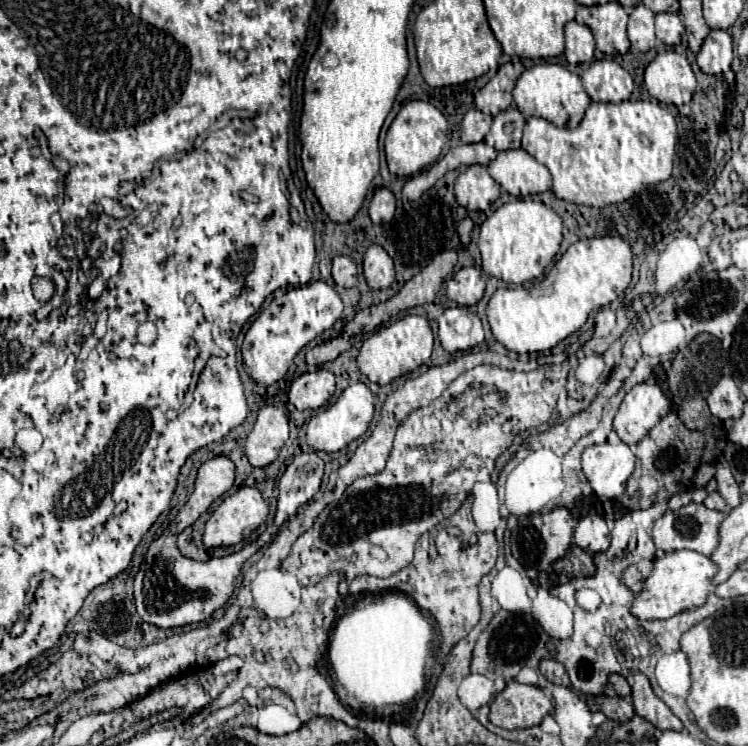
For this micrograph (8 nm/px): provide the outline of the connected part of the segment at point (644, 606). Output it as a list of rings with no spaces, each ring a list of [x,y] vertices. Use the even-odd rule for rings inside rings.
[[[692,550],[662,552],[654,558],[654,570],[644,580],[644,588],[632,602],[632,616],[638,620],[666,620],[684,610],[702,606],[708,598],[710,582],[716,574],[716,566],[708,556]]]

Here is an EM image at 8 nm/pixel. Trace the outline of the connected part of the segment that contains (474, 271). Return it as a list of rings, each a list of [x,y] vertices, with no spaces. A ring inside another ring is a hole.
[[[476,266],[460,268],[452,278],[446,282],[446,296],[460,306],[474,306],[484,296],[486,276]]]

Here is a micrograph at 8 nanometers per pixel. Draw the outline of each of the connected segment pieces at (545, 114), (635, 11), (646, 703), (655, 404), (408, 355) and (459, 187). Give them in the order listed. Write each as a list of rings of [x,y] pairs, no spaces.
[[[540,62],[540,64],[534,64],[528,70],[524,70],[522,76],[518,78],[518,82],[514,86],[514,102],[526,118],[538,116],[538,118],[550,120],[556,126],[576,128],[592,100],[586,94],[580,76],[572,74],[568,68],[564,68],[560,64]]]
[[[642,2],[630,10],[628,20],[628,40],[632,44],[632,50],[646,52],[656,46],[654,36],[654,12],[646,8]]]
[[[636,672],[632,676],[632,704],[636,714],[644,716],[658,730],[682,730],[682,722],[672,714],[672,710],[652,692],[646,674]]]
[[[638,384],[624,396],[614,418],[614,430],[622,442],[634,448],[671,410],[671,402],[658,384]]]
[[[408,314],[408,316],[392,322],[390,326],[380,328],[368,340],[364,340],[360,354],[358,354],[360,372],[366,374],[372,382],[384,386],[408,372],[420,368],[432,354],[432,342],[434,342],[434,334],[430,330],[428,320],[424,316]]]
[[[474,164],[460,172],[460,176],[456,178],[454,192],[460,206],[464,206],[470,212],[472,210],[484,212],[500,196],[500,184],[488,174],[486,166]]]

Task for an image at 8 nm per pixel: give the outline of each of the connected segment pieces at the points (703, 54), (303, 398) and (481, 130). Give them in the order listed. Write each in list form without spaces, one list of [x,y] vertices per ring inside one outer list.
[[[712,30],[704,40],[696,62],[706,74],[722,74],[732,64],[732,38],[726,30]]]
[[[318,368],[316,372],[304,372],[298,376],[290,386],[288,398],[298,410],[316,410],[332,398],[334,390],[334,374],[330,370]]]
[[[468,110],[464,114],[464,120],[462,120],[460,140],[466,142],[466,144],[482,142],[484,136],[486,136],[486,132],[490,130],[490,124],[492,124],[492,116],[482,114],[480,110]]]

